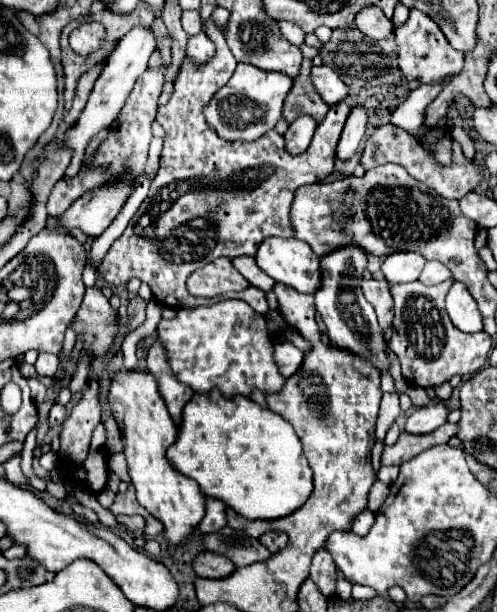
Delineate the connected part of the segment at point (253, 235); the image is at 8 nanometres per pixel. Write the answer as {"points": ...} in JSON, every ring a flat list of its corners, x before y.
{"points":[[208,19,208,35,216,45,216,55,202,63,196,65,192,59,184,59,182,63,182,81,174,85,172,99,158,107,156,121,164,129,164,149,160,157,160,167,158,173,152,181,150,193,140,205,138,213,132,217,128,223,126,231,122,237,118,237,106,257,102,259,98,271,106,279,108,285,118,287,126,285,130,279,140,279,152,289,152,295,156,301,160,301,166,307,172,309,182,309,182,307,192,307,192,295,186,291,186,277,194,271,200,269,202,265,208,265,216,257,236,257,236,255,254,255,254,249,266,239,266,237,290,237,290,203,294,199,294,191,300,185,308,183,318,183,322,181,328,173,334,171,334,149,338,145,338,137,344,129,344,123,352,111,352,107,344,101,336,103,330,107,326,119,316,127,314,139,310,147,298,155,292,157,284,149,284,139,278,135,274,129,264,133,258,141,244,143,244,141,220,141,220,137,210,129,202,115,202,107,206,101,210,101,212,93,226,85,226,81,232,77,236,69,236,59,232,51,228,49,228,43,222,33,214,27,214,23]]}

